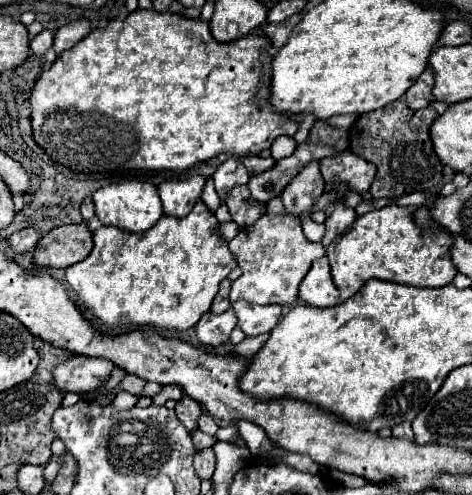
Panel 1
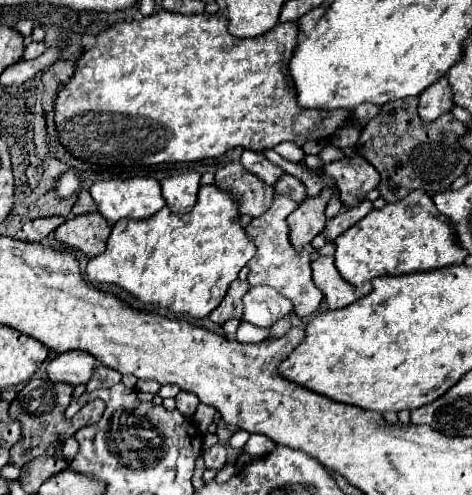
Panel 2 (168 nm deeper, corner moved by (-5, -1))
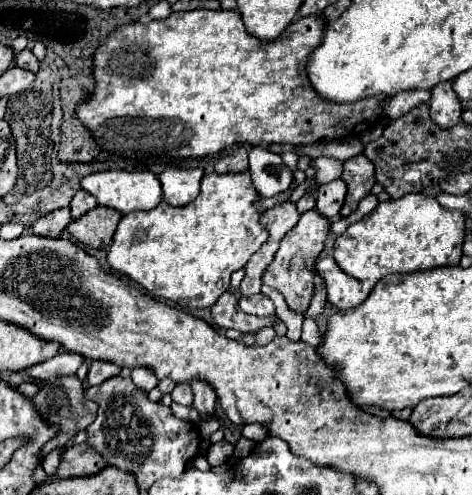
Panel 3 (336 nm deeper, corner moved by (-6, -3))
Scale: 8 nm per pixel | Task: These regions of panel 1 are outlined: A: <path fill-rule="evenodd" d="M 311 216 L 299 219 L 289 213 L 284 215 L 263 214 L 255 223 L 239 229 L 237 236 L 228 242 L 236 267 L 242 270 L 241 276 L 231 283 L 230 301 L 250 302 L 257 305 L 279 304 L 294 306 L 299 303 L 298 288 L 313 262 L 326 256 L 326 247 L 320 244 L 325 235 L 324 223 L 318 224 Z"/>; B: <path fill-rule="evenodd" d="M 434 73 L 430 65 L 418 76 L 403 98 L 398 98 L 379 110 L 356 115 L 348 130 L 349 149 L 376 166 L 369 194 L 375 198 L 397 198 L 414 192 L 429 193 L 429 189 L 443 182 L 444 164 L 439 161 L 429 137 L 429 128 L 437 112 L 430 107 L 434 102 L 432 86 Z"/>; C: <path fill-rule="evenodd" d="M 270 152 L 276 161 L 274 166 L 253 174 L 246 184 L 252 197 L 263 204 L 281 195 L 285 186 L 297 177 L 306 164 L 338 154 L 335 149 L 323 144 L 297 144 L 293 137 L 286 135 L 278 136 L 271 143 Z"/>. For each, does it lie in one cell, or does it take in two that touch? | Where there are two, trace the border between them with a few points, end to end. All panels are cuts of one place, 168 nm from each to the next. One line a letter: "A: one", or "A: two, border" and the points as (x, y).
A: two, border (300, 219), (302, 233), (312, 241), (319, 242)
B: two, border (403, 97), (405, 104), (410, 109), (429, 107)
C: two, border (298, 144), (291, 154), (275, 160)

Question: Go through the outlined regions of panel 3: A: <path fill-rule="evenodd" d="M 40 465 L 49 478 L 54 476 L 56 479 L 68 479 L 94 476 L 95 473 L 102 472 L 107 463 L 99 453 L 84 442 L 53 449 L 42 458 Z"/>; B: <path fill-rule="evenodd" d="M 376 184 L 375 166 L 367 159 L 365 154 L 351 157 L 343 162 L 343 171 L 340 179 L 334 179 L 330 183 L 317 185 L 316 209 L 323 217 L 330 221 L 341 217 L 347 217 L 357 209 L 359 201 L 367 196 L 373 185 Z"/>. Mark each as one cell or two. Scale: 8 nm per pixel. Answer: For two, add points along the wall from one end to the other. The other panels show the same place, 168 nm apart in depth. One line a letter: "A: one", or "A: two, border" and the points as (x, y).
A: two, border (66, 447), (60, 453), (54, 475)
B: two, border (340, 177), (346, 186), (345, 198), (339, 212), (340, 215)

